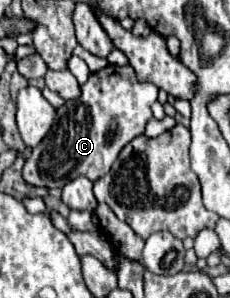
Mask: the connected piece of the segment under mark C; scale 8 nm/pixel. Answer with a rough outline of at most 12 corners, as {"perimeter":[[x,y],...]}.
{"perimeter":[[107,66],[65,100],[25,182],[105,176],[157,88]]}

